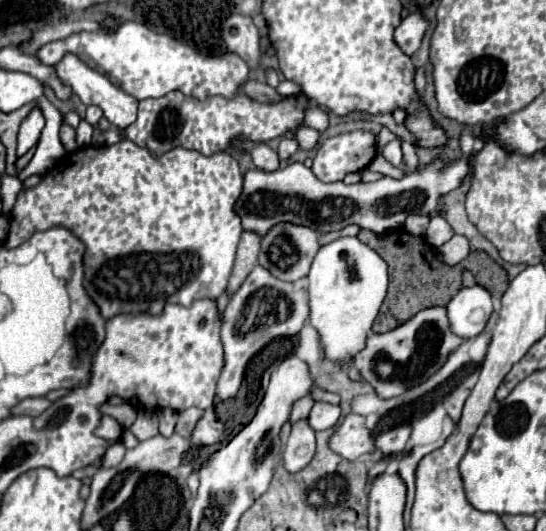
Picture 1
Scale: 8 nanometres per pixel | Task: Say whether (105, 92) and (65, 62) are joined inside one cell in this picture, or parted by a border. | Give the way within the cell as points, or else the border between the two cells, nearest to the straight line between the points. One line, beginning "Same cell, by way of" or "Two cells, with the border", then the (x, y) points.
Same cell, by way of (85, 75)

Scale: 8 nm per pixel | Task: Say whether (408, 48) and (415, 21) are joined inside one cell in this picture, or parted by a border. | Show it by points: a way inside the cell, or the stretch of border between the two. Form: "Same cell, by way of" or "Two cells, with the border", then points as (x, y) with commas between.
Same cell, by way of (414, 45)

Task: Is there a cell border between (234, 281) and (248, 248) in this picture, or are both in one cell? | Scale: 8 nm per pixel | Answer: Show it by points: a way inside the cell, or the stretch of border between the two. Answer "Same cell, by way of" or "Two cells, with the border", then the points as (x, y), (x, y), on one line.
Same cell, by way of (247, 266)

